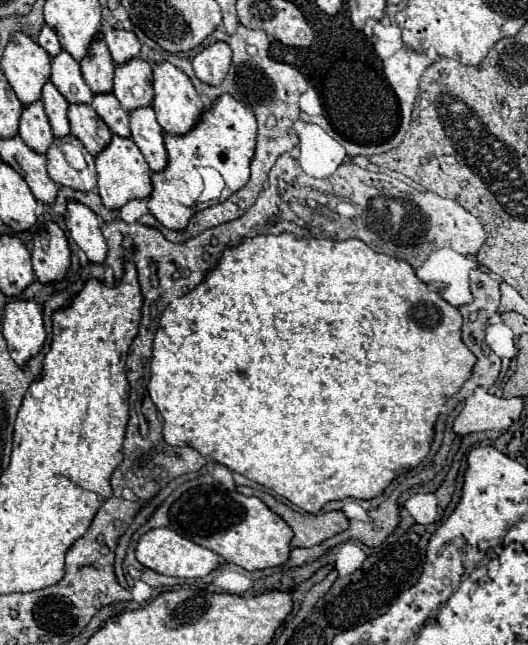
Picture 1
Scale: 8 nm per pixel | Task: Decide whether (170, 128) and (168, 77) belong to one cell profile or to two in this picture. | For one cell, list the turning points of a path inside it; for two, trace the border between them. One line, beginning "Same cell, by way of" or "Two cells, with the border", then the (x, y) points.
Same cell, by way of (178, 101)

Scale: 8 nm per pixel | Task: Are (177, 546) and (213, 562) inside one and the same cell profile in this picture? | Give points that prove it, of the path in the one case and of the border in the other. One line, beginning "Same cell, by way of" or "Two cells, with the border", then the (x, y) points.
Same cell, by way of (192, 560)

